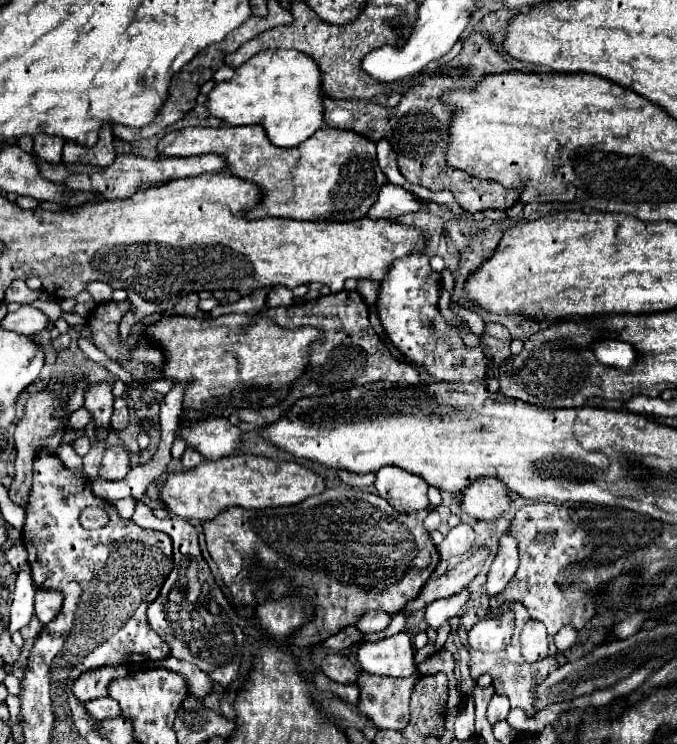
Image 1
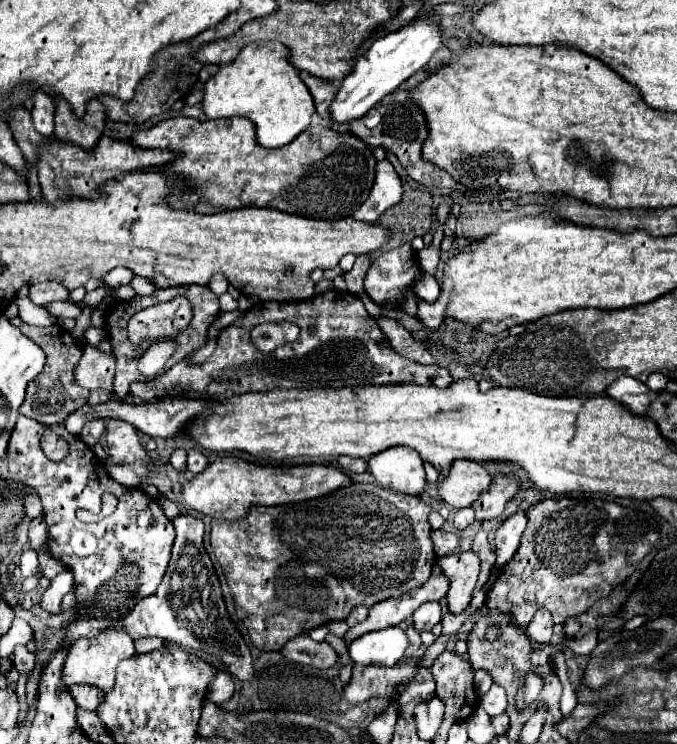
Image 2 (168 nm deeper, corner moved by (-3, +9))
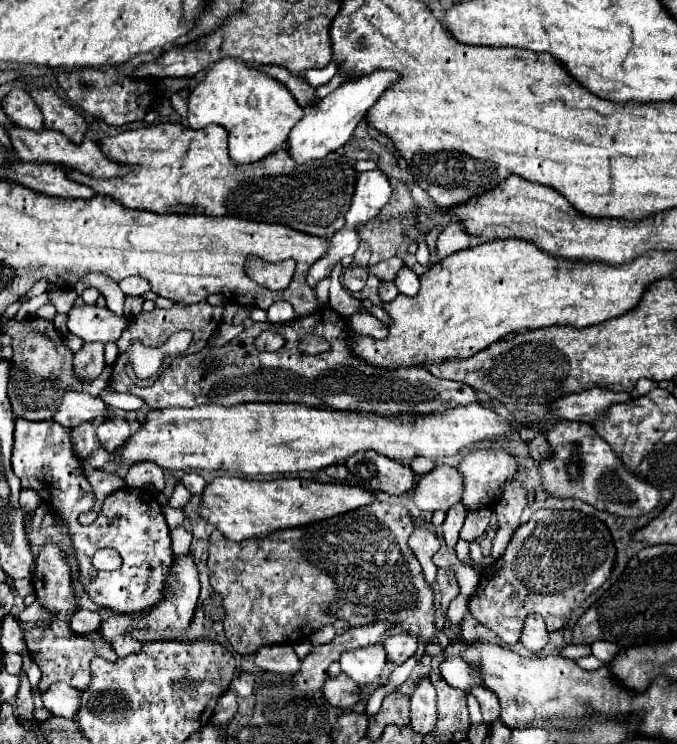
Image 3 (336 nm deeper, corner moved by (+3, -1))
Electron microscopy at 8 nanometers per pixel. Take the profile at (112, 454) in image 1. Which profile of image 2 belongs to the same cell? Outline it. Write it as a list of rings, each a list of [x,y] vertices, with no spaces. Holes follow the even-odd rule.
[[[123,420],[107,422],[107,460],[105,464],[131,464],[135,460],[145,460],[147,452],[139,444],[137,428]]]

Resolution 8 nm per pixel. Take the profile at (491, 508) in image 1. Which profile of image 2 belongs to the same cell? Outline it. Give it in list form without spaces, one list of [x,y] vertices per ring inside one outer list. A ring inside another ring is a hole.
[[[455,460],[447,474],[439,480],[437,492],[443,502],[453,508],[471,506],[491,484],[489,472],[473,460]]]

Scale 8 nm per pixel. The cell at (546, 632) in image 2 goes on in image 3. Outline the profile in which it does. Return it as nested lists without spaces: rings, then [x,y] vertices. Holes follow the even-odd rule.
[[[531,614],[527,620],[525,620],[525,626],[523,626],[523,634],[521,634],[521,642],[527,650],[531,652],[539,652],[547,642],[547,628],[545,628],[545,622],[541,616],[537,614]]]

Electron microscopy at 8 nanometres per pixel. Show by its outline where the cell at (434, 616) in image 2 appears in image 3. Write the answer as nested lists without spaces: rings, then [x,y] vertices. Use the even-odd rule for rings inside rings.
[[[401,632],[401,634],[389,636],[383,644],[385,644],[385,650],[389,652],[389,660],[393,660],[395,664],[401,664],[415,654],[417,636],[409,634],[409,632]]]

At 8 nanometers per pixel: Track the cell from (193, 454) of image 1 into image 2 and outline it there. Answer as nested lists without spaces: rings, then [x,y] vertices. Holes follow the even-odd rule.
[[[189,450],[189,452],[187,452],[187,470],[189,470],[189,472],[199,474],[199,472],[205,470],[207,464],[209,464],[207,458],[205,458],[199,450]]]

